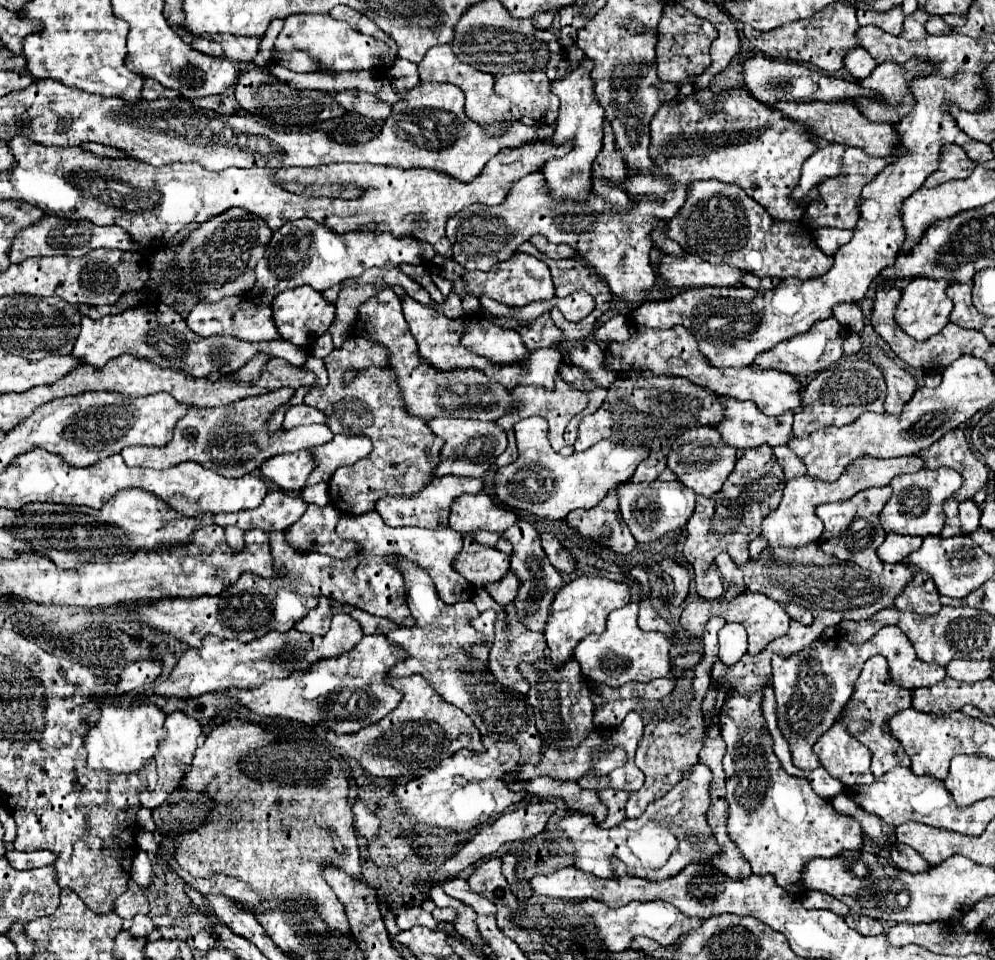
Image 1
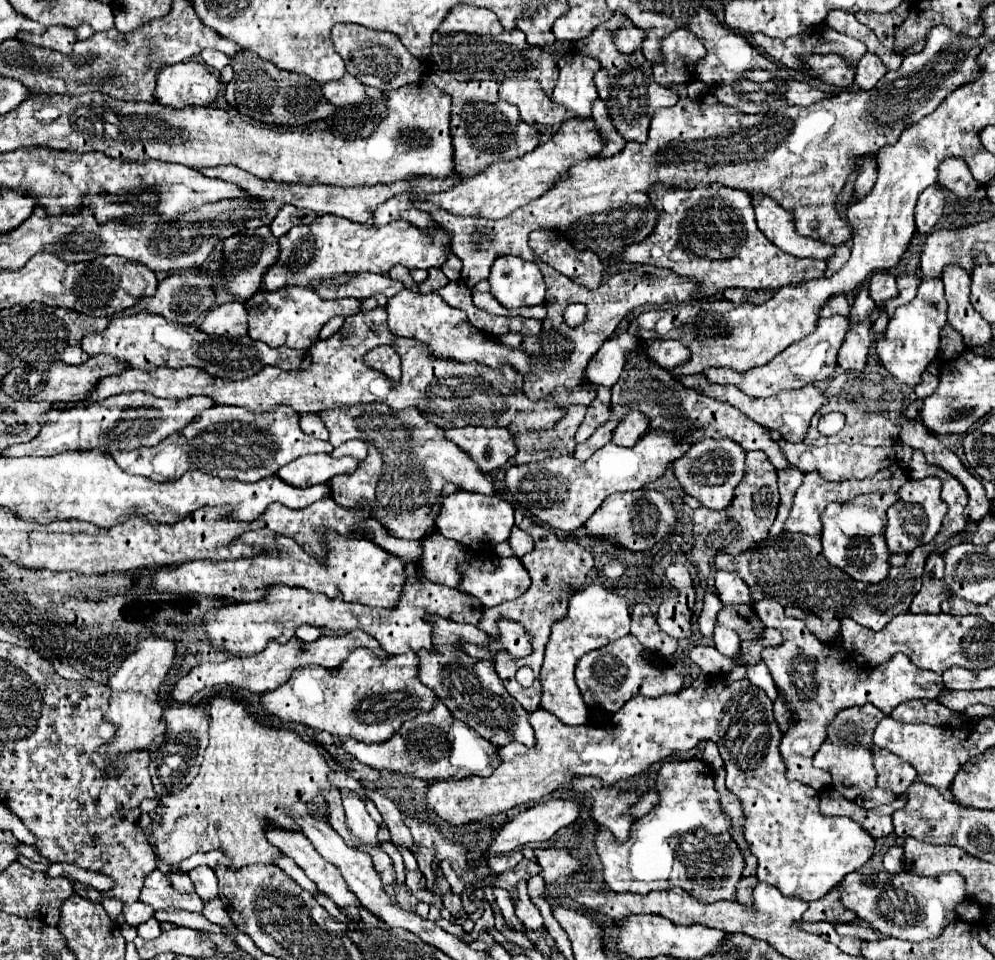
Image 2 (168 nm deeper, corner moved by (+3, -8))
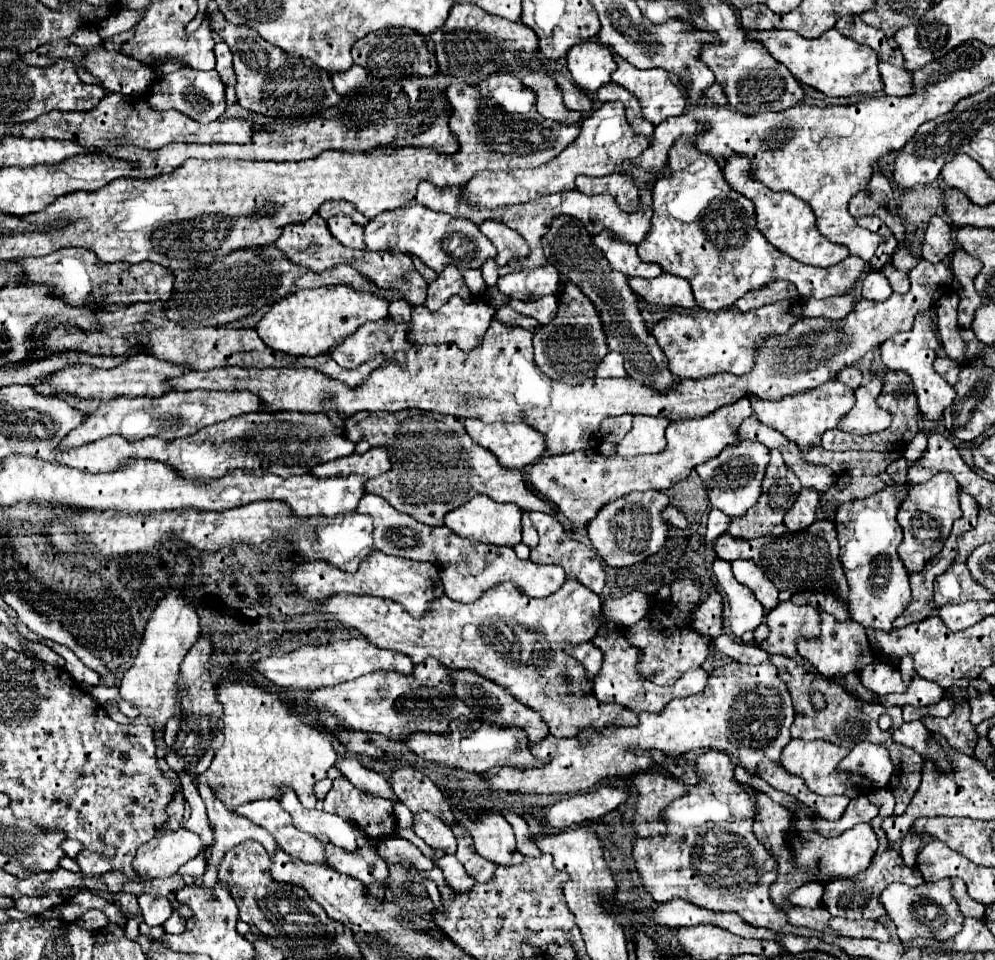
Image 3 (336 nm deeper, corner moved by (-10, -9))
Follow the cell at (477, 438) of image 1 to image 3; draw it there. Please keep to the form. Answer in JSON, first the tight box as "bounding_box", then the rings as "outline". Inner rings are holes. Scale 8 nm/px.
{"bounding_box":[467,420,545,468],"outline":[[[467,420],[467,434],[479,446],[491,450],[503,468],[525,468],[545,454],[543,436],[521,424],[483,424]]]}

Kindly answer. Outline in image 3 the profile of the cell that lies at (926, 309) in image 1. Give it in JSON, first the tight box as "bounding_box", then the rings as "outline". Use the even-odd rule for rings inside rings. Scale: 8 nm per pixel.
{"bounding_box":[881,308,955,420],"outline":[[[933,308],[929,310],[921,310],[915,316],[915,324],[909,332],[899,332],[893,338],[889,338],[887,342],[881,344],[881,360],[889,370],[903,370],[911,376],[913,386],[915,386],[915,394],[917,394],[917,402],[919,402],[919,410],[921,414],[925,414],[929,420],[937,420],[943,410],[953,402],[955,398],[955,390],[949,382],[945,382],[933,368],[933,362],[937,358],[937,350],[941,346],[939,334],[935,334],[937,330],[937,318],[933,316]]]}

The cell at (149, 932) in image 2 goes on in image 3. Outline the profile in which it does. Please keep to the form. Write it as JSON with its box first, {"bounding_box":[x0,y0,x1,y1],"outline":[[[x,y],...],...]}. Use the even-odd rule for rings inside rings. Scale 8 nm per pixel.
{"bounding_box":[163,914,185,934],"outline":[[[173,914],[173,916],[163,924],[163,928],[165,928],[167,934],[181,934],[181,932],[185,930],[185,920],[179,918],[177,914]]]}

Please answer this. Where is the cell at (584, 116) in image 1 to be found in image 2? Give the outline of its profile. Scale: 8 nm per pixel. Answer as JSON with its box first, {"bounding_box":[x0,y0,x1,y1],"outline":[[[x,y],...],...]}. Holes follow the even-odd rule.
{"bounding_box":[552,51,600,117],"outline":[[[578,51],[562,55],[558,61],[560,77],[552,91],[552,101],[564,105],[576,117],[590,117],[592,103],[598,99],[594,73],[600,63]]]}

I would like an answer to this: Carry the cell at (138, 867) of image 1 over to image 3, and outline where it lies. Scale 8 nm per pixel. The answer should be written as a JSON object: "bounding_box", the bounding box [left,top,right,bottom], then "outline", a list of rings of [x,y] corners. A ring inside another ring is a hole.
{"bounding_box":[123,874,187,902],"outline":[[[175,874],[171,878],[151,878],[151,880],[141,880],[141,882],[125,882],[123,892],[135,894],[135,896],[151,894],[151,896],[167,898],[169,902],[175,902],[177,890],[181,890],[185,886],[187,886],[185,880],[179,874]]]}

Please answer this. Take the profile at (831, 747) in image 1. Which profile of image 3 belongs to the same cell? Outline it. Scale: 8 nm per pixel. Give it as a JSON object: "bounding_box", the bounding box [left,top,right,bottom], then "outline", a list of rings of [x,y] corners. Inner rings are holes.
{"bounding_box":[839,742,893,788],"outline":[[[859,742],[839,762],[839,770],[859,774],[871,780],[873,788],[885,788],[893,774],[893,762],[885,746],[879,746],[873,742]]]}

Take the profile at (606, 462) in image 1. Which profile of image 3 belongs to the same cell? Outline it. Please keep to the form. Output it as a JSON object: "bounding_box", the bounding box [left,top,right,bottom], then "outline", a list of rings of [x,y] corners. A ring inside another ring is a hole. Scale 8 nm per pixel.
{"bounding_box":[527,398,753,526],"outline":[[[741,398],[739,402],[723,406],[705,418],[671,422],[665,432],[667,446],[659,454],[643,454],[633,458],[623,458],[617,454],[603,458],[593,450],[577,450],[559,456],[543,456],[529,468],[527,482],[541,498],[557,506],[559,514],[563,514],[571,524],[587,526],[605,504],[615,502],[629,492],[667,490],[679,480],[687,478],[697,464],[715,458],[723,446],[739,442],[739,438],[735,438],[735,430],[751,414],[753,410],[749,400]]]}

